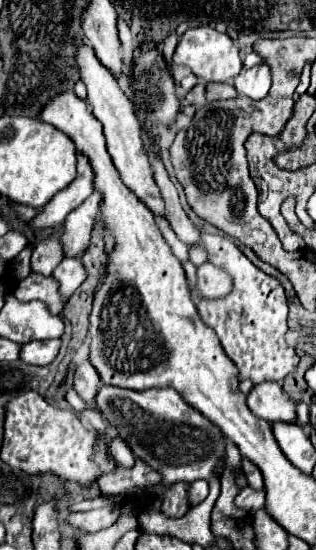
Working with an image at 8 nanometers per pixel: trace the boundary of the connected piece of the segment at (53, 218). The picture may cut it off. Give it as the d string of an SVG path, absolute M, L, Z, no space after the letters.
M77 156L77 176L75 180L63 188L57 196L53 196L33 220L27 224L33 230L43 230L43 228L53 228L65 220L65 216L77 208L89 194L93 192L91 188L91 166L87 164L85 156Z

